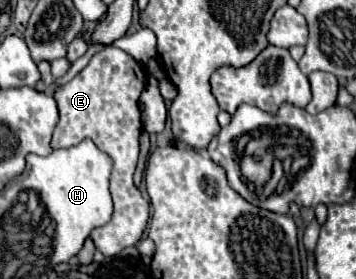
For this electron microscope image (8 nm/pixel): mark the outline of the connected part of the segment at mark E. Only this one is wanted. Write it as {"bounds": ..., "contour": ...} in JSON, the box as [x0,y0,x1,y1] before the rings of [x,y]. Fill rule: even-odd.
{"bounds":[51,47,149,257],"contour":[[[107,47],[95,53],[87,67],[81,69],[69,83],[53,89],[59,109],[59,123],[51,141],[53,149],[73,147],[89,137],[113,159],[111,195],[115,213],[109,223],[93,229],[89,235],[97,251],[101,251],[105,257],[113,257],[125,247],[133,247],[143,237],[149,221],[149,203],[141,197],[141,191],[133,183],[133,173],[139,159],[139,135],[143,131],[139,97],[145,89],[145,81],[147,73],[139,61],[121,49]]]}

